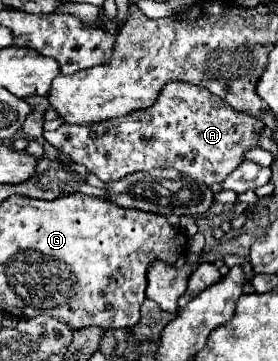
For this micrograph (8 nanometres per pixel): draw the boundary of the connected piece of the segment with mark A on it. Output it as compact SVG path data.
M168 82L162 88L162 94L158 94L154 106L148 106L146 110L134 110L122 118L110 118L94 124L62 124L58 130L44 132L42 136L50 146L68 156L72 162L86 166L102 182L118 180L138 170L174 168L182 176L194 178L198 184L214 186L222 184L224 178L242 162L244 152L256 146L260 128L262 122L248 114L230 110L230 106L226 106L222 98L214 98L210 90L202 90L202 86L190 86L190 82Z

